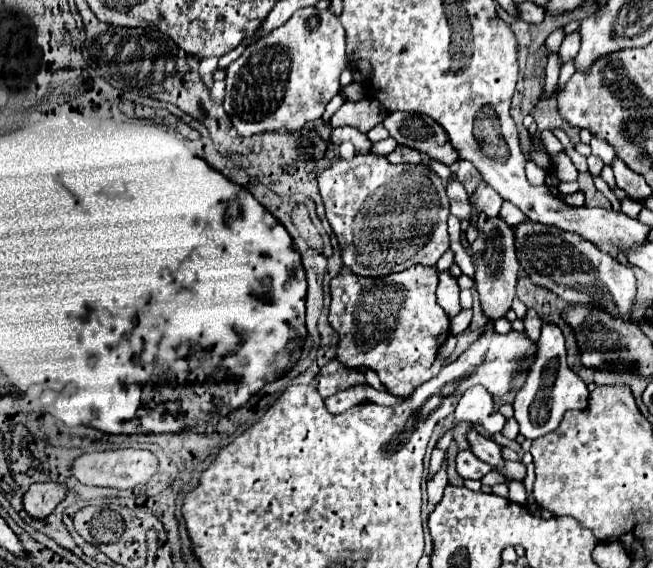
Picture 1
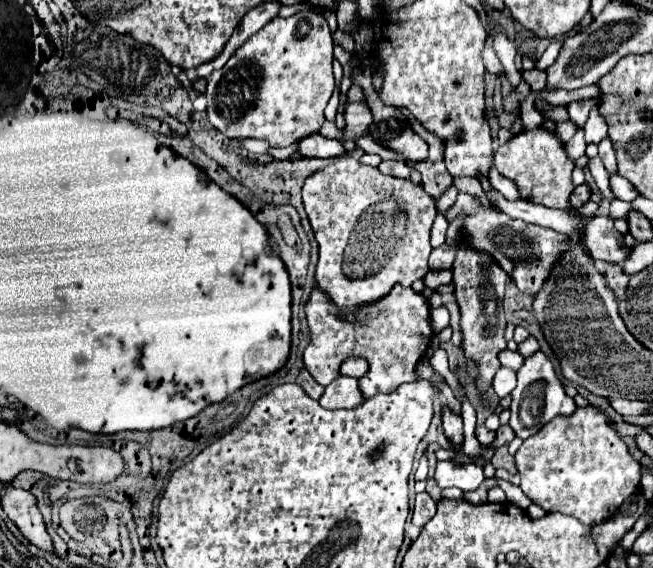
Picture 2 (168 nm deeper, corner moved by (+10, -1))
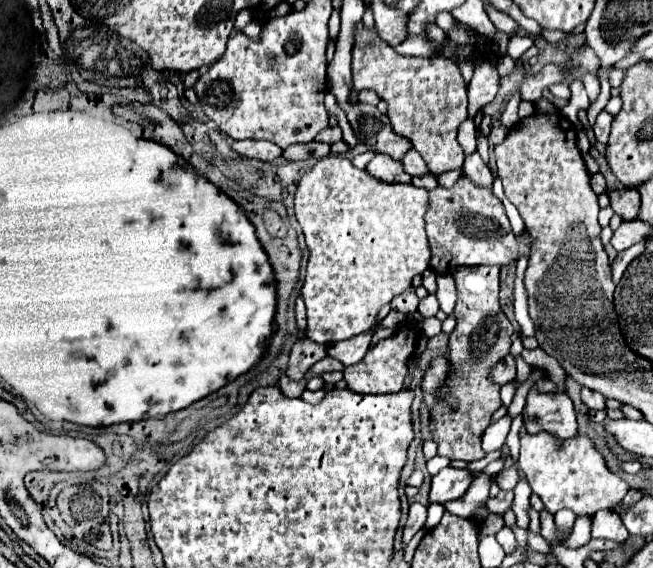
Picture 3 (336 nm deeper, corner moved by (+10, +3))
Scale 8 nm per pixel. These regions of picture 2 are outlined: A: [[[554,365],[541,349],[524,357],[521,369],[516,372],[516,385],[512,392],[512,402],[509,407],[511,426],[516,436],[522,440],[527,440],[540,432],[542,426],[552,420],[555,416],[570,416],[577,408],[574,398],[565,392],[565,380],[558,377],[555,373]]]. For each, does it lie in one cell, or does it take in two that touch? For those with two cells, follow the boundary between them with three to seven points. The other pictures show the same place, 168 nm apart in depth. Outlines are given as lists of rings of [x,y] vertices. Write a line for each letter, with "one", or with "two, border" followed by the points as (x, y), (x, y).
A: one

